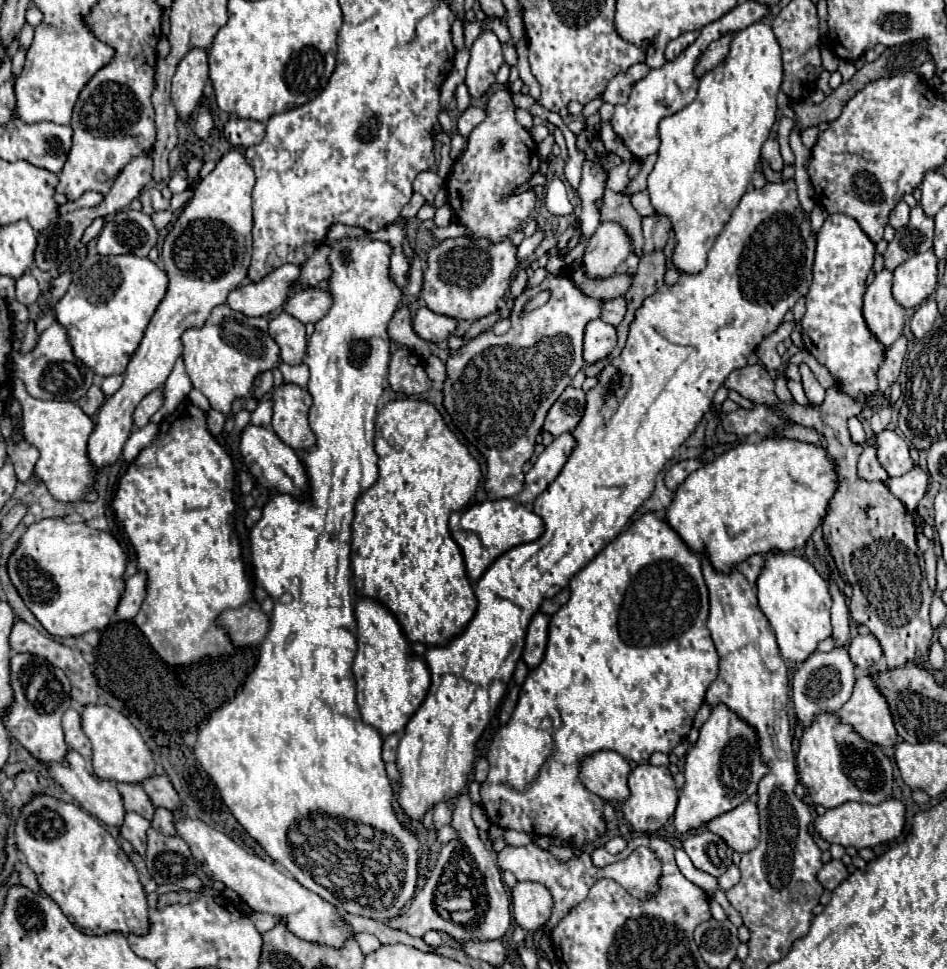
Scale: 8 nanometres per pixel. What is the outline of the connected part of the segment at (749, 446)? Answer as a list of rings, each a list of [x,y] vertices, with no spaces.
[[[783,437],[783,439],[763,439],[759,443],[741,443],[741,445],[735,445],[733,449],[729,449],[727,453],[715,457],[711,463],[707,463],[703,469],[697,469],[695,473],[691,473],[687,477],[687,481],[683,485],[679,485],[679,489],[675,491],[675,497],[673,497],[673,503],[671,507],[667,509],[667,523],[681,535],[681,539],[695,551],[695,553],[701,553],[701,551],[707,551],[709,559],[711,559],[711,565],[715,565],[715,569],[719,571],[731,571],[733,567],[737,567],[743,559],[747,559],[749,555],[755,555],[755,553],[769,553],[771,549],[781,549],[783,553],[787,551],[793,551],[795,547],[801,549],[805,545],[805,541],[811,537],[811,533],[819,527],[819,523],[823,521],[823,517],[827,515],[827,507],[829,507],[829,501],[831,497],[835,495],[837,491],[837,467],[835,463],[831,461],[827,449],[823,445],[813,445],[813,443],[803,443],[803,441],[797,441],[797,439],[789,439],[789,437]]]

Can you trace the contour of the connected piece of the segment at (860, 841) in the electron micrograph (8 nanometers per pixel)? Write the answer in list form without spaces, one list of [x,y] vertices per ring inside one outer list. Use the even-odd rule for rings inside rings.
[[[887,799],[879,805],[867,803],[843,803],[835,809],[827,809],[825,815],[815,819],[815,831],[829,843],[839,843],[843,847],[853,845],[855,849],[875,847],[897,839],[905,827],[905,805],[897,799]]]

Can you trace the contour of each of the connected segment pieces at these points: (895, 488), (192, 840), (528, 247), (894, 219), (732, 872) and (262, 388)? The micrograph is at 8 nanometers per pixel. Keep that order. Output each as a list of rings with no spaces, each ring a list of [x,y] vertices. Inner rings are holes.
[[[915,467],[915,469],[911,469],[911,473],[907,473],[903,477],[889,477],[885,481],[885,485],[891,489],[891,493],[895,497],[899,497],[903,501],[903,505],[907,505],[909,511],[913,511],[925,495],[927,479],[929,479],[929,475],[921,467]]]
[[[179,817],[175,819],[175,831],[189,845],[193,857],[201,863],[203,871],[211,879],[221,879],[225,887],[233,889],[253,911],[263,911],[279,917],[297,937],[303,937],[305,941],[339,947],[345,943],[345,939],[351,937],[351,927],[327,901],[323,901],[317,893],[305,889],[301,883],[297,883],[291,875],[283,873],[271,861],[247,853],[233,839],[209,827],[201,819]]]
[[[535,231],[533,237],[523,239],[523,243],[517,247],[517,259],[525,259],[529,253],[533,253],[535,247],[541,243],[541,239],[543,239],[543,233],[541,231]]]
[[[901,201],[895,209],[893,209],[893,213],[891,213],[891,219],[889,219],[889,225],[893,227],[893,229],[901,229],[901,227],[905,227],[907,225],[907,221],[909,221],[909,205],[905,203],[905,201]]]
[[[731,865],[731,867],[729,867],[717,881],[719,881],[719,887],[721,887],[723,891],[727,891],[727,889],[731,889],[733,885],[737,885],[739,879],[741,879],[739,867],[737,867],[737,865]]]
[[[266,371],[262,374],[260,384],[258,388],[254,391],[254,396],[256,400],[261,400],[263,395],[271,390],[273,387],[273,374],[271,371]]]

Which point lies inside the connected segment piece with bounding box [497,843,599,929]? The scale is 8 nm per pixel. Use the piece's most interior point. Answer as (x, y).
(569, 881)

